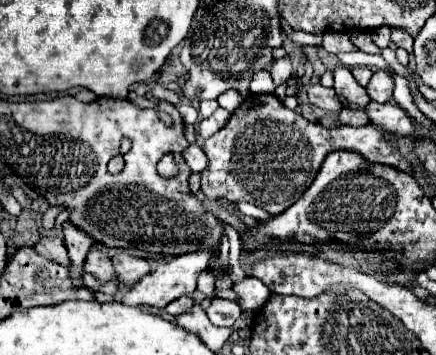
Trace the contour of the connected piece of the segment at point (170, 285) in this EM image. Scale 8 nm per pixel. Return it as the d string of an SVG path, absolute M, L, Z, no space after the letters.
M198 251L198 253L192 253L192 255L180 255L180 257L172 257L168 259L166 263L160 263L156 267L156 271L148 273L144 279L140 279L138 283L134 283L124 295L122 295L122 301L124 305L150 305L150 307L160 307L164 309L170 301L186 295L186 293L192 293L196 291L196 279L202 271L208 269L210 265L210 259L214 255L210 251Z

